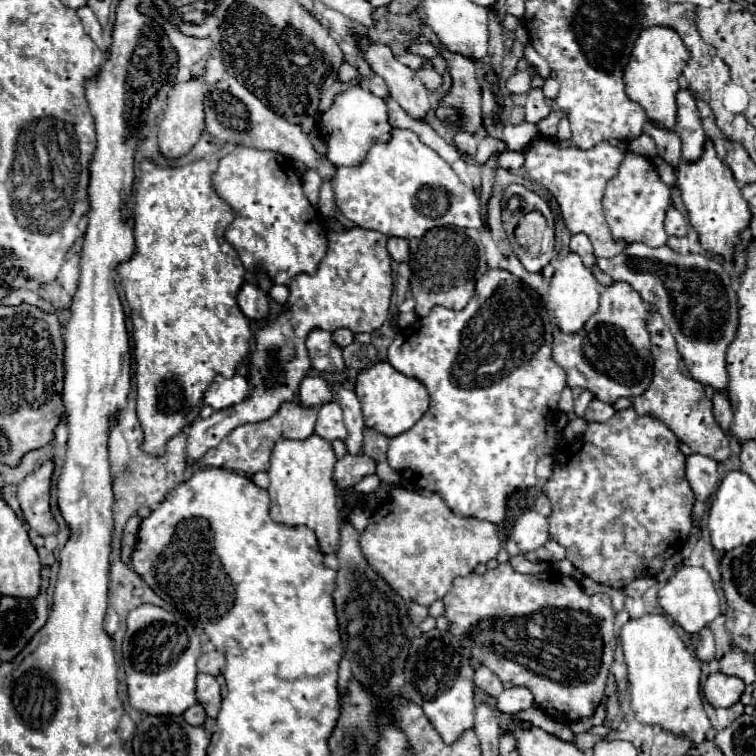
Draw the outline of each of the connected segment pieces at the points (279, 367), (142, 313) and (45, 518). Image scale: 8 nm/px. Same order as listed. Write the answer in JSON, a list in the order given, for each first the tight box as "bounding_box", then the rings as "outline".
[{"bounding_box":[187,227,393,465],"outline":[[[361,227],[329,233],[329,249],[315,275],[297,275],[289,287],[285,311],[267,327],[255,333],[255,353],[251,355],[251,397],[243,403],[221,409],[209,419],[197,419],[187,431],[187,465],[203,459],[207,449],[219,445],[227,433],[245,423],[265,421],[277,413],[281,403],[291,401],[299,383],[307,375],[311,361],[305,349],[305,337],[313,329],[351,329],[353,333],[371,333],[383,325],[389,313],[393,275],[387,237],[379,231]]]},{"bounding_box":[117,159,251,455],"outline":[[[199,159],[193,161],[185,167],[157,167],[153,163],[143,163],[141,174],[135,184],[135,241],[137,241],[137,251],[133,255],[133,259],[129,259],[127,263],[121,263],[117,267],[117,273],[121,277],[121,285],[125,289],[125,297],[129,301],[131,307],[131,319],[133,319],[133,339],[135,339],[135,379],[137,379],[137,417],[143,429],[143,445],[141,449],[149,455],[163,455],[165,453],[165,445],[171,437],[175,437],[177,433],[181,433],[189,423],[193,423],[201,409],[203,409],[203,395],[209,387],[209,383],[215,379],[215,375],[225,375],[225,377],[233,377],[237,373],[237,367],[243,363],[243,359],[249,353],[249,339],[251,339],[251,329],[249,329],[249,319],[241,313],[239,305],[237,305],[237,293],[245,281],[245,267],[237,257],[237,251],[225,241],[225,229],[231,225],[233,221],[233,211],[231,207],[213,191],[211,187],[211,175],[217,169],[217,159]]]},{"bounding_box":[17,461,57,537],"outline":[[[47,461],[39,471],[27,475],[17,489],[17,497],[27,525],[43,537],[57,533],[57,523],[49,509],[51,473],[53,473],[53,463]]]}]

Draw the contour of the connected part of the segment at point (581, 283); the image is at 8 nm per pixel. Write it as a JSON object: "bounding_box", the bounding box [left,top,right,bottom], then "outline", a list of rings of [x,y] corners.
{"bounding_box":[549,253,599,333],"outline":[[[569,253],[561,259],[561,267],[555,271],[549,287],[549,309],[553,309],[557,325],[563,333],[577,333],[585,321],[599,309],[599,283],[587,269],[577,253]]]}

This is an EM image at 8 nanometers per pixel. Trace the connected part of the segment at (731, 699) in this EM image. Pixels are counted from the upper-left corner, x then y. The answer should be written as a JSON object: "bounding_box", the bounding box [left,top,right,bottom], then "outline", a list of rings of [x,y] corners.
{"bounding_box":[703,673,745,707],"outline":[[[713,673],[707,677],[703,685],[703,695],[713,707],[731,707],[733,703],[739,701],[743,689],[745,689],[745,683],[739,677]]]}

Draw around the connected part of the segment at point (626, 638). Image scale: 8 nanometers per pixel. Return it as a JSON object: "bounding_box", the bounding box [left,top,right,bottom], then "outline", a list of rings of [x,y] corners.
{"bounding_box":[621,615,711,745],"outline":[[[645,615],[631,619],[621,629],[621,647],[629,669],[631,709],[639,723],[659,725],[675,737],[685,737],[693,745],[705,741],[711,727],[699,693],[701,667],[697,657],[683,645],[677,629],[665,615]]]}

